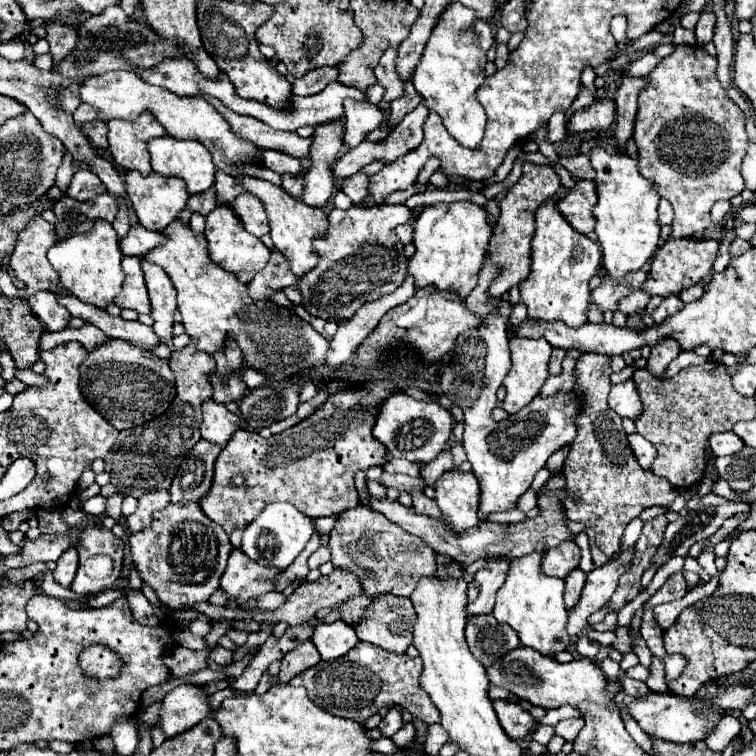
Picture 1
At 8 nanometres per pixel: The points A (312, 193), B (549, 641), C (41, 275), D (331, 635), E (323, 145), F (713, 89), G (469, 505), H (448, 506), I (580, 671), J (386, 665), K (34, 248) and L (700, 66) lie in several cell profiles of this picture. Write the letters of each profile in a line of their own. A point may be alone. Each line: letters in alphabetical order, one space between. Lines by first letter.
A E
B
C K
D
F L
G H
I
J

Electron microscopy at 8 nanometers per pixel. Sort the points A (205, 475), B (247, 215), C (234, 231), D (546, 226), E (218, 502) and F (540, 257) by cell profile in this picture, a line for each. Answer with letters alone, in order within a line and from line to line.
A
B
C
D F
E

